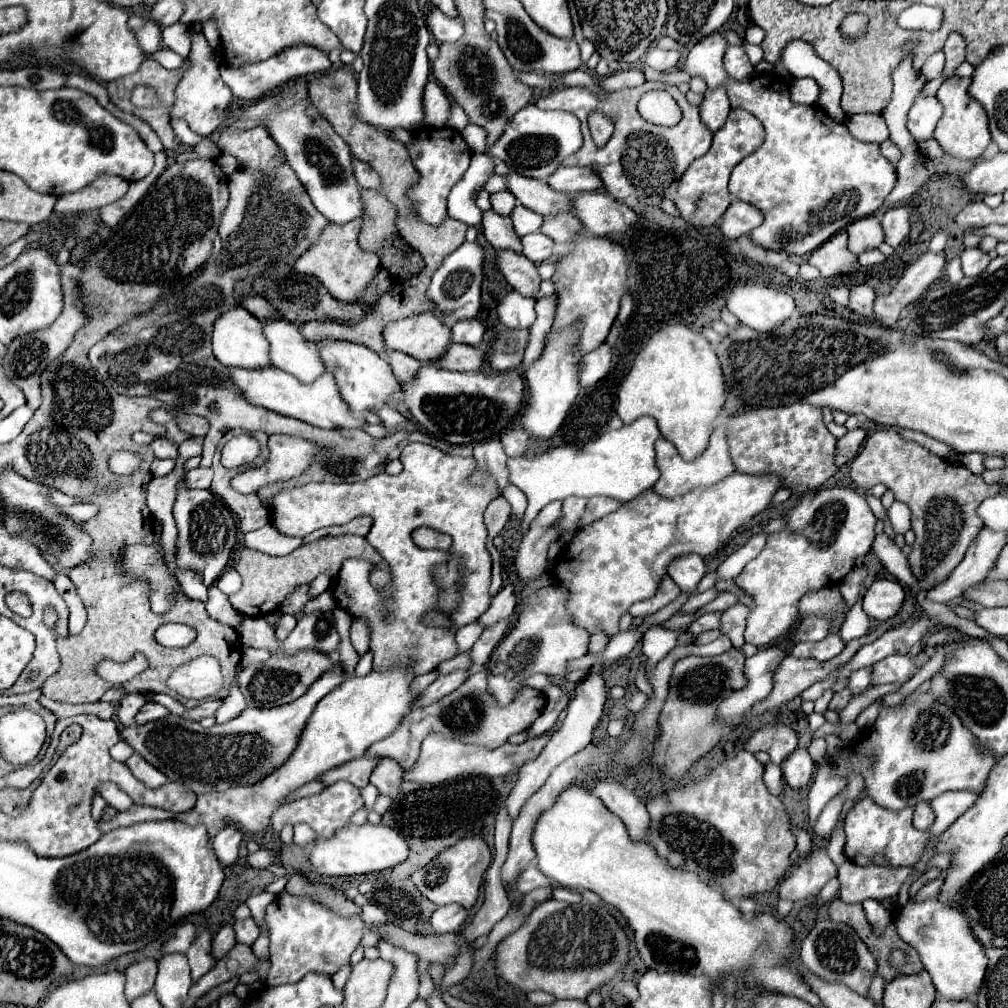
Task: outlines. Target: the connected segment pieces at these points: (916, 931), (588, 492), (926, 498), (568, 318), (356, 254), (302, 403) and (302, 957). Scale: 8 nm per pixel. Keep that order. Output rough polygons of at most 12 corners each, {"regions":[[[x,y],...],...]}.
{"regions":[[[939,898],[895,914],[941,998],[979,990],[989,960]],[[643,416],[583,448],[509,458],[529,508],[569,496],[629,502],[659,478]],[[875,430],[851,462],[913,512],[923,592],[963,560],[999,494],[963,464]],[[575,236],[559,260],[553,330],[583,318],[601,346],[631,286],[623,246]],[[361,218],[329,224],[293,264],[337,300],[357,302],[379,256],[357,244]],[[229,368],[255,404],[311,426],[363,428],[323,374],[301,384],[279,368]],[[311,896],[267,906],[267,986],[351,964],[365,924]]]}

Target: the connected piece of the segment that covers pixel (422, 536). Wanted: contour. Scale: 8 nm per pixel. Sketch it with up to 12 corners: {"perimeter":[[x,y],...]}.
{"perimeter":[[434,529],[413,531],[422,549],[449,550],[451,538]]}

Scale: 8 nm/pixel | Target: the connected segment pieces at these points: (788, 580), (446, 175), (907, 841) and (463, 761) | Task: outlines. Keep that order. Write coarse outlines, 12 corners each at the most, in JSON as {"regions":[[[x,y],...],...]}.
{"regions":[[[851,488],[807,494],[735,578],[745,642],[773,646],[803,594],[839,584],[875,540]],[[453,128],[415,132],[407,152],[421,174],[407,196],[431,226],[471,160]],[[859,800],[845,856],[859,866],[913,866],[929,838],[914,806]],[[441,732],[423,740],[405,780],[507,776],[541,754],[549,734],[497,750]]]}

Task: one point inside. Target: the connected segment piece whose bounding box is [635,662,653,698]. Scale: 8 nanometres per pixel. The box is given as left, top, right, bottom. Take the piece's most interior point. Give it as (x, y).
(642, 683)

